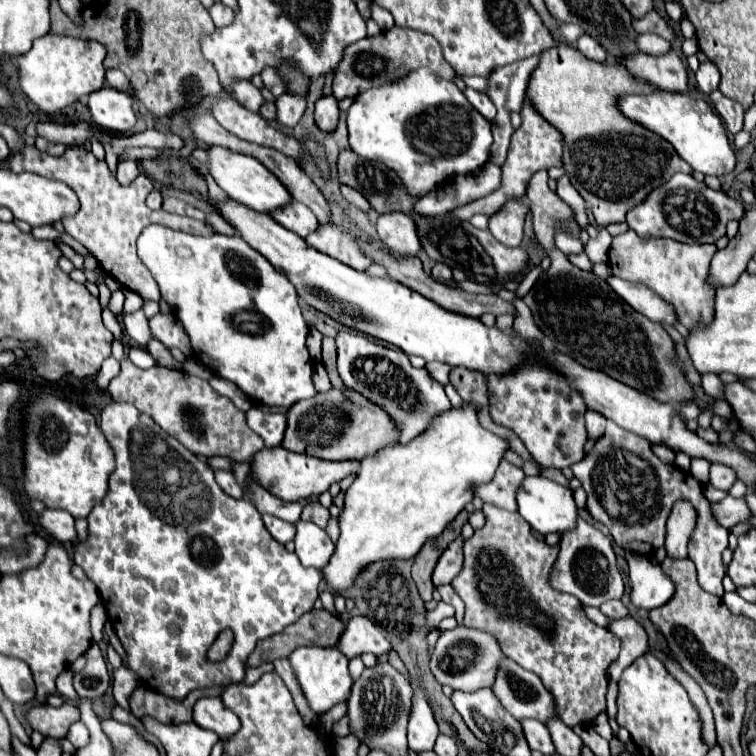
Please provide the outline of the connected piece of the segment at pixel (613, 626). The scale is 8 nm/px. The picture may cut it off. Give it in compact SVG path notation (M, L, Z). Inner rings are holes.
M632 617L622 619L610 619L608 629L622 639L622 651L618 657L618 665L630 665L636 657L644 655L648 651L648 637L642 625L638 625Z

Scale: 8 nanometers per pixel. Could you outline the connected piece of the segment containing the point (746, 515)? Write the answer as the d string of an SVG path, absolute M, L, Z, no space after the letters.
M732 495L724 497L720 503L712 503L712 513L716 517L716 521L720 525L724 525L726 529L736 527L738 523L746 523L752 519L752 511L746 503L744 497L736 499Z

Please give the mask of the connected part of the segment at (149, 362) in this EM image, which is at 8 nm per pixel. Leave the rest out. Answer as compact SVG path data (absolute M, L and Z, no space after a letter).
M142 347L130 349L128 357L130 357L130 361L132 361L136 367L142 367L142 369L148 369L148 367L154 367L154 365L156 365L154 357L152 357L146 349L142 349Z

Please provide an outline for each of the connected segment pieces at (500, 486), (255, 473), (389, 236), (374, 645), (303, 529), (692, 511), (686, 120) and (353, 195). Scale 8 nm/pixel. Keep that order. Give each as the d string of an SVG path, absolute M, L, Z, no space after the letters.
M502 459L498 469L496 469L494 479L488 481L488 483L476 485L474 495L480 497L484 503L492 503L492 505L496 505L500 509L516 513L518 511L516 493L518 493L520 483L524 479L526 479L526 475L524 475L522 469L518 469L516 465Z
M264 447L262 451L256 453L256 459L252 461L252 473L248 479L252 479L252 483L258 483L260 487L264 487L266 491L270 491L280 499L300 501L328 491L332 483L342 481L350 473L356 473L358 467L360 463L352 463L352 461L322 461L316 457L286 451L284 447L272 447L272 449Z
M400 211L380 215L376 221L376 231L378 231L380 239L388 245L388 249L396 255L412 255L414 257L422 249L412 215L406 215Z
M356 615L348 619L344 633L340 635L336 647L346 655L346 657L356 657L362 653L376 653L382 655L390 649L390 643L384 639L384 635L376 629L376 625L364 617Z
M308 521L296 523L294 543L296 543L296 555L304 567L320 569L330 561L334 553L334 543L326 535L326 531Z
M680 499L674 503L666 523L666 537L664 547L668 557L672 559L686 559L688 557L688 542L698 521L698 511L696 507Z
M656 91L652 95L626 95L620 99L620 111L624 111L628 119L644 127L650 127L650 131L672 143L678 155L688 165L692 165L694 171L714 177L722 177L734 171L736 153L730 145L726 127L720 115L704 99L686 93L668 93L668 91Z
M342 185L340 187L342 189L342 195L352 203L352 205L356 205L358 209L362 209L364 213L368 213L368 211L372 211L372 207L370 207L370 203L356 191L356 189L352 189L352 187L348 187L348 185Z

